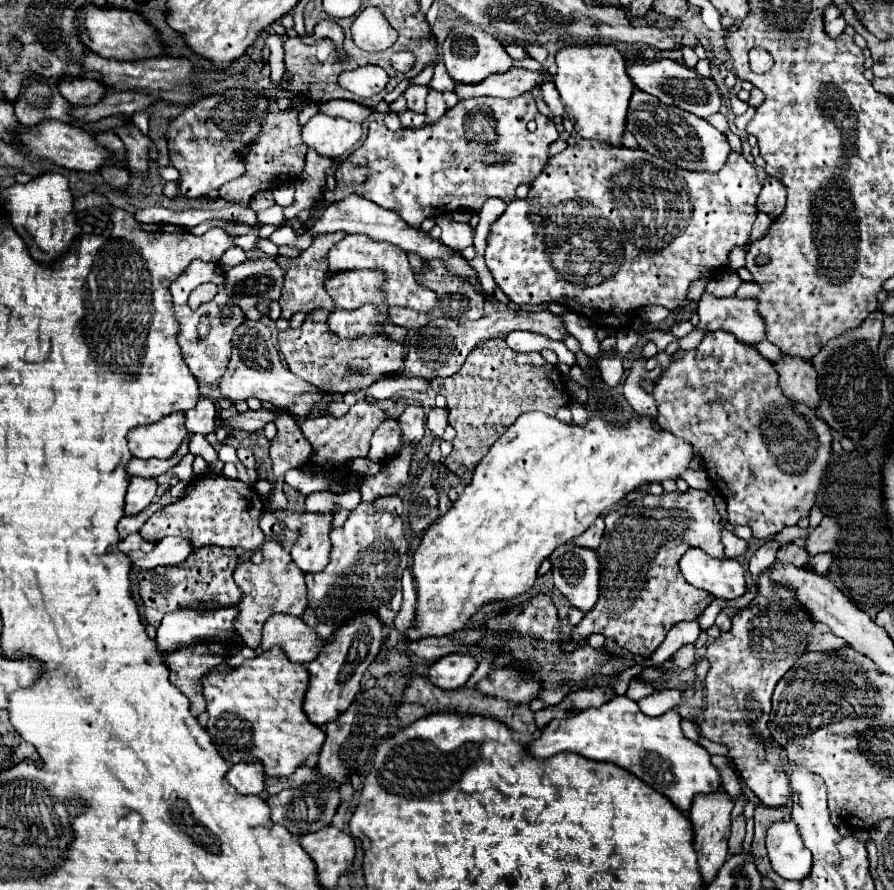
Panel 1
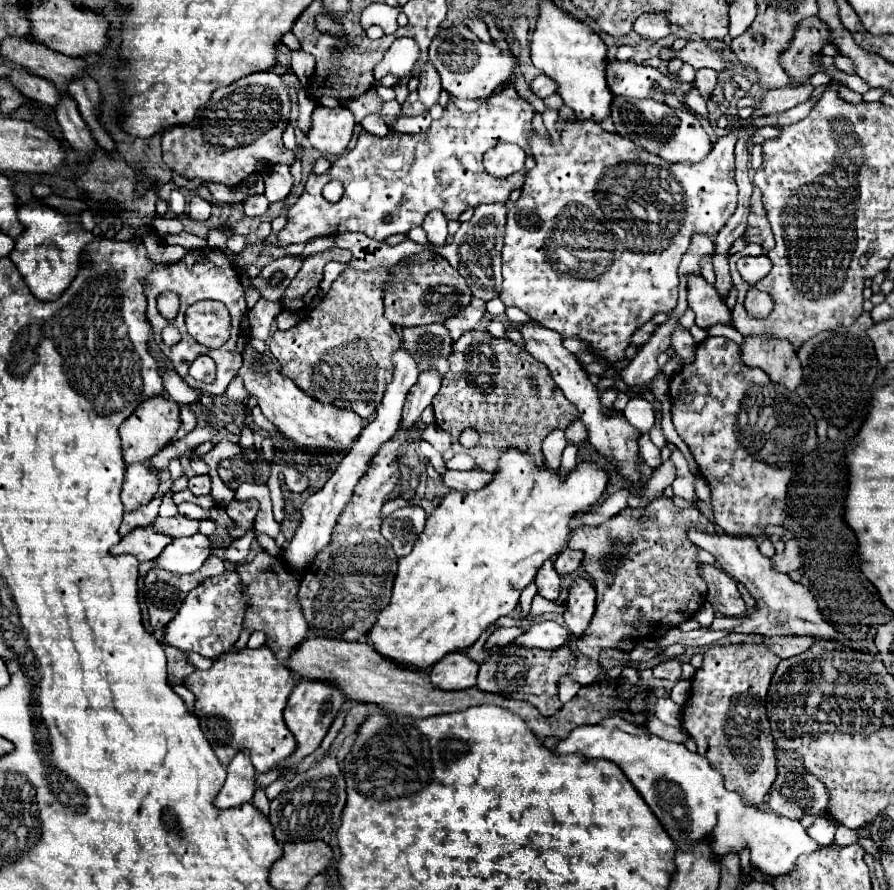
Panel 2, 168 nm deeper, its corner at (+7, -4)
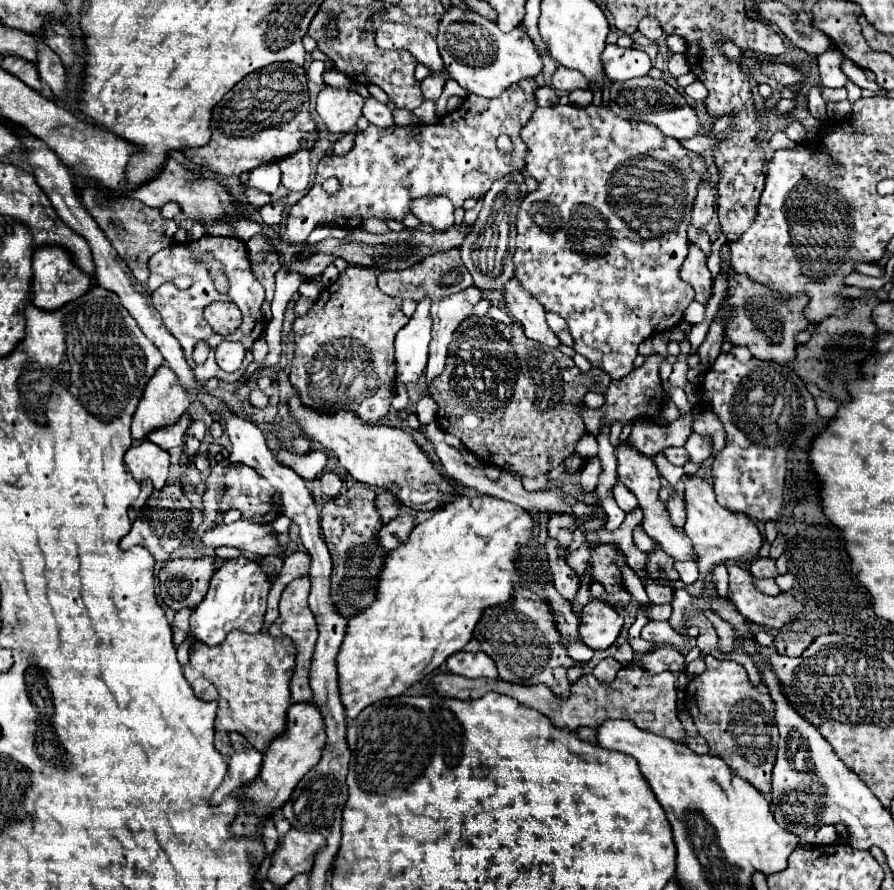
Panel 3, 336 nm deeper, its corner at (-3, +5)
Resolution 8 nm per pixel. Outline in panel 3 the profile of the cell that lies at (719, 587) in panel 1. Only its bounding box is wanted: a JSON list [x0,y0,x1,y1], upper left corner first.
[728,563,802,627]

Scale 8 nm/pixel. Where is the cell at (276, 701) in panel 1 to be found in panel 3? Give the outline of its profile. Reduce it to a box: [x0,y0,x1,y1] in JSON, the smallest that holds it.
[182,631,296,757]

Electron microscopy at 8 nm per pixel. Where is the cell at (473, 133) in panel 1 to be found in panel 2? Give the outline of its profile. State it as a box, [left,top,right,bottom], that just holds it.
[236,82,536,272]

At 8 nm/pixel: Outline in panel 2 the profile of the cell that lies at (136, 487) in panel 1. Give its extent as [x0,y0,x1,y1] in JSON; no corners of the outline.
[122,462,158,512]

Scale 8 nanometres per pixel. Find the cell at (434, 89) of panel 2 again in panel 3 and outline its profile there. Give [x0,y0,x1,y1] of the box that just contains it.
[376,23,446,73]

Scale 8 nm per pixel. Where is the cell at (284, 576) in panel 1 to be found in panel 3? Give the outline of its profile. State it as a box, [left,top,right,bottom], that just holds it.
[268,579,318,703]

